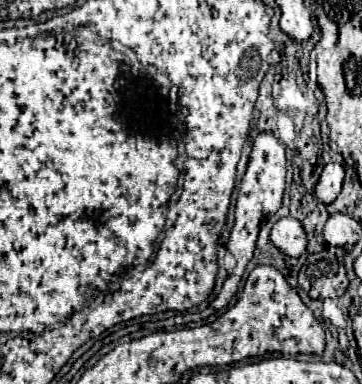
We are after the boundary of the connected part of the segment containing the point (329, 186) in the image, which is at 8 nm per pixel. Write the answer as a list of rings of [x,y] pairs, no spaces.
[[[335,162],[327,164],[327,166],[323,168],[323,174],[321,174],[317,186],[315,186],[317,198],[319,198],[321,202],[325,202],[325,204],[333,204],[335,198],[339,196],[339,192],[341,192],[343,176],[345,176],[345,170],[343,170],[341,164],[335,164]]]

